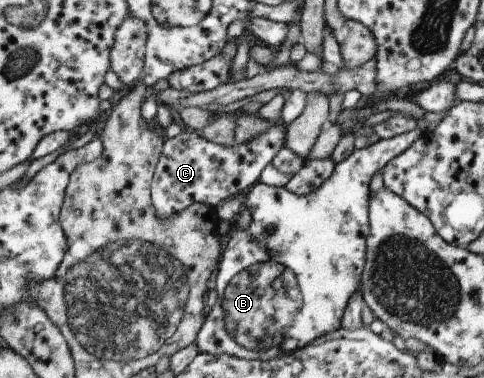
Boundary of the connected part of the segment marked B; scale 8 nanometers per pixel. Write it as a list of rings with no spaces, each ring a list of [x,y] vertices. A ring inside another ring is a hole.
[[[415,128],[354,149],[346,159],[334,165],[331,175],[309,195],[298,196],[284,186],[268,186],[259,181],[246,190],[241,207],[251,215],[249,225],[247,229],[233,228],[222,241],[210,300],[211,309],[204,317],[194,341],[197,353],[269,361],[287,351],[303,349],[318,337],[339,329],[345,307],[349,305],[349,297],[360,291],[359,277],[365,265],[365,239],[369,235],[367,205],[371,177],[377,171],[382,171],[382,167],[403,153],[420,136]],[[291,311],[295,311],[293,323],[281,333],[281,327],[287,323],[287,319],[277,319],[275,315],[285,317]]]

